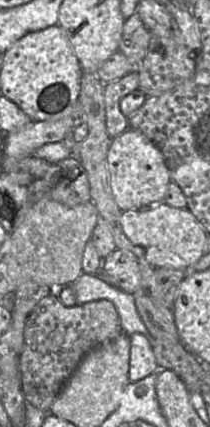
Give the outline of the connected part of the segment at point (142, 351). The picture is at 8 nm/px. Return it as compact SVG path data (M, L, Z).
M140 333L130 336L130 361L128 379L131 383L137 382L146 376L157 373L156 363L150 341Z

